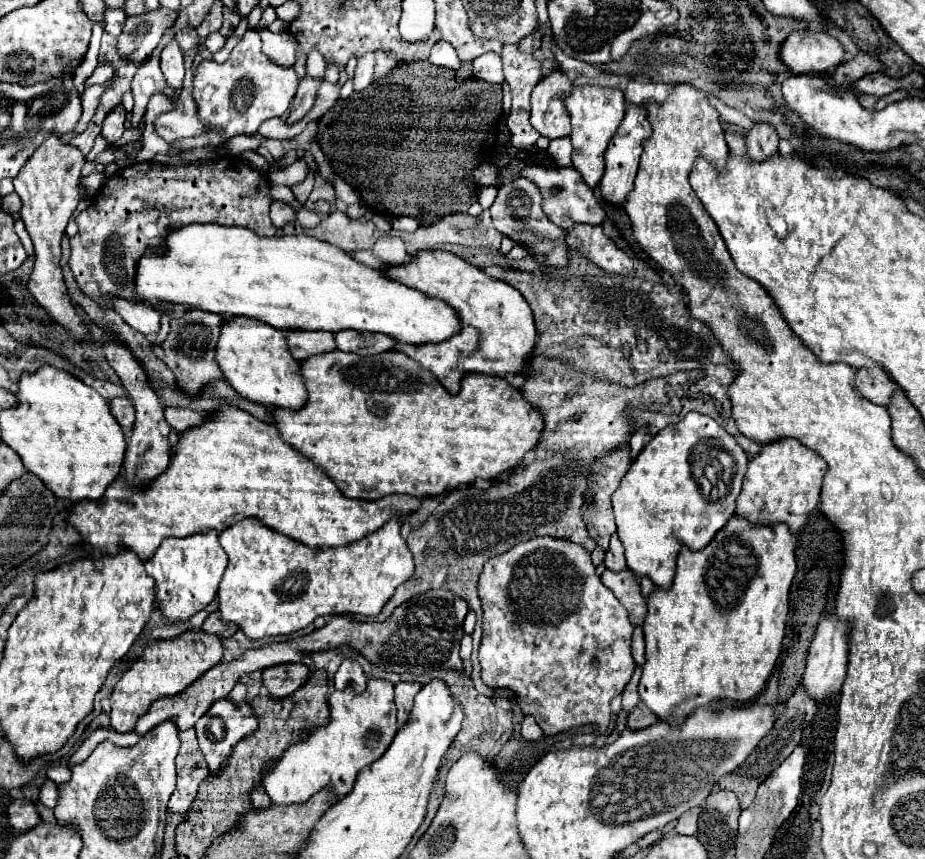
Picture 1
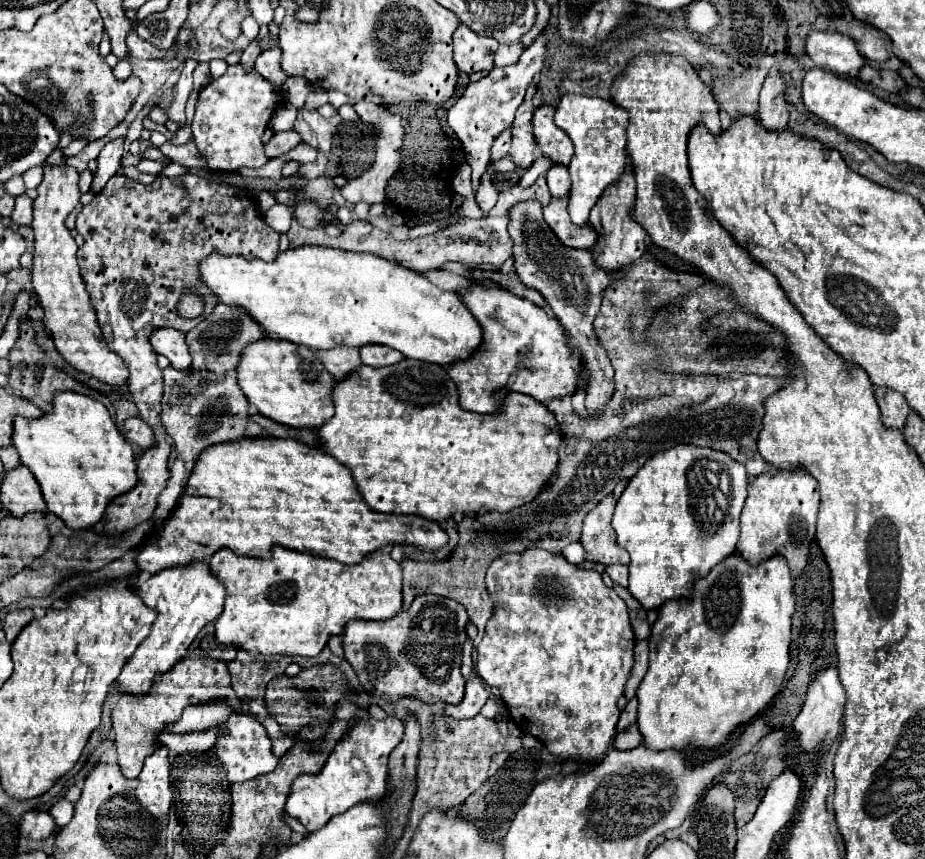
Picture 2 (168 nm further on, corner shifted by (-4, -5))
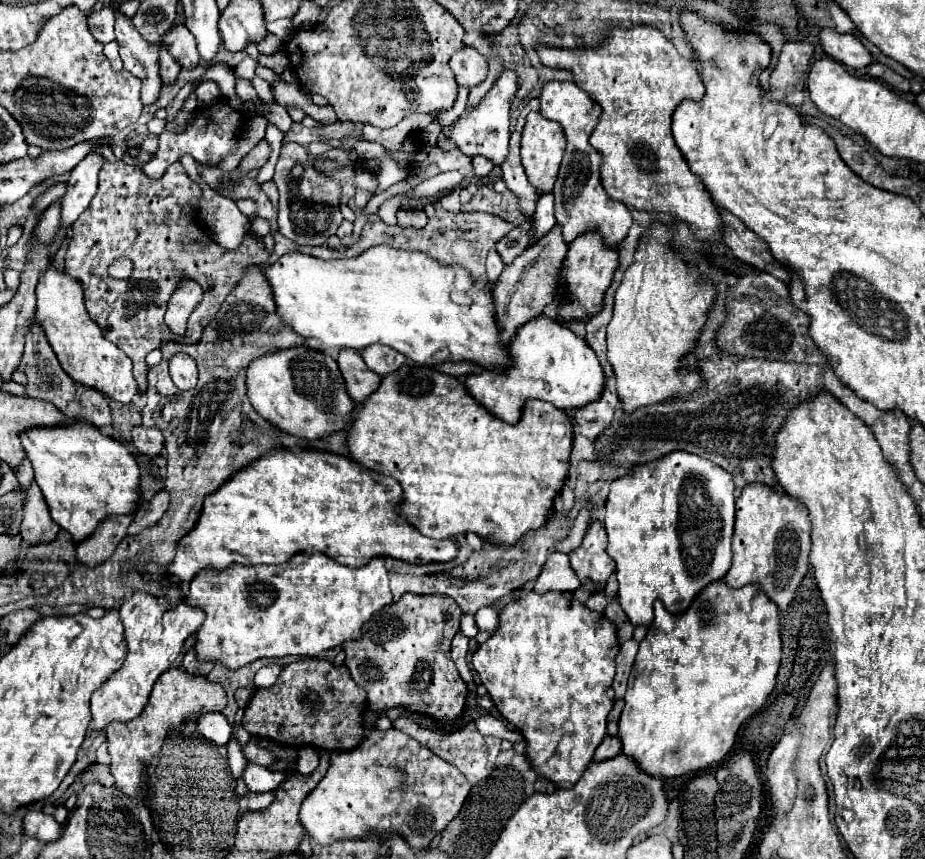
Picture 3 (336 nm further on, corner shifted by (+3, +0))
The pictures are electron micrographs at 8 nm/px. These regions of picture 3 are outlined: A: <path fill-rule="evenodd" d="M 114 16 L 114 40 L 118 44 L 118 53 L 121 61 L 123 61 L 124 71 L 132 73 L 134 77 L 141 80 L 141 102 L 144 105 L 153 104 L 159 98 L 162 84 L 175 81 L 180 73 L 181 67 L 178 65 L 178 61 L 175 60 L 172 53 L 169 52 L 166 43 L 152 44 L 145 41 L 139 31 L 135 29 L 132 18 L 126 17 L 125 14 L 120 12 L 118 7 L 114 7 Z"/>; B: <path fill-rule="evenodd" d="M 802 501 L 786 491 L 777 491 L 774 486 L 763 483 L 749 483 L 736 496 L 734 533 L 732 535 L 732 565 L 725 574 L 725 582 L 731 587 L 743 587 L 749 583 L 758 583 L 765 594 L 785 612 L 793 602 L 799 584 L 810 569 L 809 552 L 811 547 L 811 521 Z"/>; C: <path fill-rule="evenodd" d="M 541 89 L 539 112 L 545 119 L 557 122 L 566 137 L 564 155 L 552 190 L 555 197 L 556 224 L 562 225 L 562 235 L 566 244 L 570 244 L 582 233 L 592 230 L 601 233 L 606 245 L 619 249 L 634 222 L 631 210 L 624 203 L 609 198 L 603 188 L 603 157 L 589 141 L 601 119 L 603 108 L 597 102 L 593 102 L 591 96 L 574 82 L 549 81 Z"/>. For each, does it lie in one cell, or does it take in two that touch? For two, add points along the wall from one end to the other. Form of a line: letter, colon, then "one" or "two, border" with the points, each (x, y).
A: two, border (158, 44), (157, 67), (162, 83)
B: one
C: one

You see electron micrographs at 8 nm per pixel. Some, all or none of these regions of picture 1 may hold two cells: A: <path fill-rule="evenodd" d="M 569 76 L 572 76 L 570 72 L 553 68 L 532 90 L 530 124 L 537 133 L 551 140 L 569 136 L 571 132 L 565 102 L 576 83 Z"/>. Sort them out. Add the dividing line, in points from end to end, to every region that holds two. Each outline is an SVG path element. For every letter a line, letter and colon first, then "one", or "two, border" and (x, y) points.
A: one

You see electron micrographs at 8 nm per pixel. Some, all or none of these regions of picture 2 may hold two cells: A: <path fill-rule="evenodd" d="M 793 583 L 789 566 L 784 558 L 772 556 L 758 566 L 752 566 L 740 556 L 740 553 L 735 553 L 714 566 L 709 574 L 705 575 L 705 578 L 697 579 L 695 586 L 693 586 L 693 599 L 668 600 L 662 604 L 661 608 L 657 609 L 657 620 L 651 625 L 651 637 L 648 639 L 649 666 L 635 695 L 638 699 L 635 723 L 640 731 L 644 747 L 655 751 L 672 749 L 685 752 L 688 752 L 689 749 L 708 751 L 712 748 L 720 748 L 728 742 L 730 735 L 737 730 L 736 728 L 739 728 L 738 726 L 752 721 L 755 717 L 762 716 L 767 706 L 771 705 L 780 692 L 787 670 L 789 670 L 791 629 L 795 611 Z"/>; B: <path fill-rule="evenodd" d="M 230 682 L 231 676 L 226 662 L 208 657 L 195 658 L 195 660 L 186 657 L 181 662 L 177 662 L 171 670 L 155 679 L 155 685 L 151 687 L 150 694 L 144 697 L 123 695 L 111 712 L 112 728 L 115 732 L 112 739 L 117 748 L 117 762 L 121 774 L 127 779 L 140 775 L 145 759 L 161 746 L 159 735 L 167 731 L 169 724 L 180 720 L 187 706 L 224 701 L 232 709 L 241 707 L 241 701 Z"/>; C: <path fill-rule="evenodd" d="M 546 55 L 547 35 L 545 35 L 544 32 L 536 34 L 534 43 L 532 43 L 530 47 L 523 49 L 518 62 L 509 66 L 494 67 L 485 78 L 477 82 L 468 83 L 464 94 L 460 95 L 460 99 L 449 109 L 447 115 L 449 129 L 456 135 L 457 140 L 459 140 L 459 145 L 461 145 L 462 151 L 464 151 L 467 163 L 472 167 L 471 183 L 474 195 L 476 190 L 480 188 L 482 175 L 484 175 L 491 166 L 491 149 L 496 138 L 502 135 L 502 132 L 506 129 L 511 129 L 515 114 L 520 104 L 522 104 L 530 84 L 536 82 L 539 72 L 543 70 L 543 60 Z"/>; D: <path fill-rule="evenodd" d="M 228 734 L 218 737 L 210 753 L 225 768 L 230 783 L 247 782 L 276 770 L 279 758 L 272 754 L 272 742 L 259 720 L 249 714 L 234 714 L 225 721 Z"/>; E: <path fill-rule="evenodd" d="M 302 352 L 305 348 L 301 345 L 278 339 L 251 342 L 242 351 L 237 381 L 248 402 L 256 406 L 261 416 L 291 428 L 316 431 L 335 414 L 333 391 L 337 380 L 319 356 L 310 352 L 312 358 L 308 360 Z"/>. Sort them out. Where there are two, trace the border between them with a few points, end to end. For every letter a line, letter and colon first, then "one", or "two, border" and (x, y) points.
A: one
B: one
C: one
D: one
E: one

